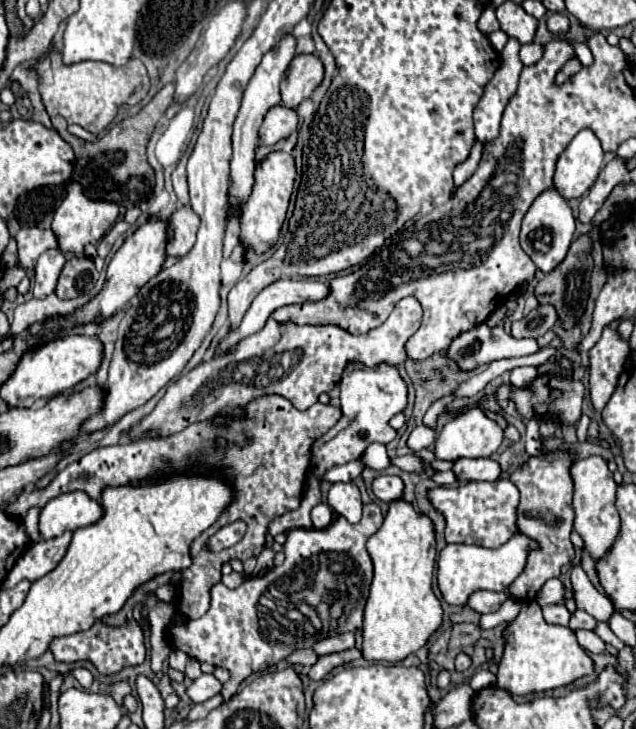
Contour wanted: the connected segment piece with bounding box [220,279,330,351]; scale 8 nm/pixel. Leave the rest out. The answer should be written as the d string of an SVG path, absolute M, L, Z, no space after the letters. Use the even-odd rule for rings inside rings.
M278 279L266 289L262 289L252 301L248 313L244 315L238 331L230 331L220 341L220 351L230 351L230 347L256 331L260 331L270 317L270 311L282 305L320 301L330 295L330 287L316 279Z

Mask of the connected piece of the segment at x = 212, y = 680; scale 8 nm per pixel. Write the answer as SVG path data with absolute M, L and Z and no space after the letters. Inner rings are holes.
M204 673L202 677L198 677L194 683L192 683L192 687L188 689L188 695L190 695L190 699L194 701L194 703L202 703L202 701L208 701L208 699L212 699L214 695L218 695L220 691L222 691L222 683L214 677L214 675L210 675L210 673Z

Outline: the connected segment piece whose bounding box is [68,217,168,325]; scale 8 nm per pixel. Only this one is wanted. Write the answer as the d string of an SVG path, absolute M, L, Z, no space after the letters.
M158 217L148 219L130 237L126 237L122 247L116 251L116 255L108 263L108 275L106 275L104 289L96 295L96 299L86 303L82 309L78 309L68 319L84 325L84 323L90 323L96 313L102 313L104 317L112 317L116 311L120 311L140 291L140 287L144 287L162 269L166 261L166 243L168 243L168 221L158 219Z

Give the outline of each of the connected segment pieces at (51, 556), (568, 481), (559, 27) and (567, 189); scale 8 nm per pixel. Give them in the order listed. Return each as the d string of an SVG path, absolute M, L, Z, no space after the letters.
M66 531L60 537L30 545L26 549L26 553L18 559L18 563L12 567L12 571L4 579L2 587L10 589L10 587L18 585L22 579L36 581L36 579L44 577L46 573L50 573L64 559L68 545L70 545L70 539L72 539L72 533Z
M550 451L540 457L530 457L510 477L510 481L520 491L518 529L520 533L540 543L538 551L530 551L524 573L508 589L508 593L518 601L532 601L536 593L542 589L542 585L548 579L558 577L562 565L574 559L574 545L570 541L570 533L574 527L574 509L572 509L574 481L570 475L570 465L574 463L572 457L574 453L564 451Z
M554 13L548 17L548 27L554 33L564 33L568 31L568 17L564 17L562 13Z
M580 131L556 161L554 189L566 199L582 197L596 181L604 151L592 131Z

